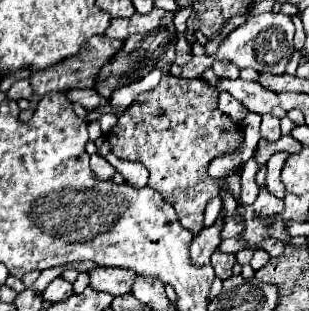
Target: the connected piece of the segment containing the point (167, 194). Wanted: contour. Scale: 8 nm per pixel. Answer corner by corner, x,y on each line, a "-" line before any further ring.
167,73
161,77
161,83
155,89
135,97
133,103
119,117
119,121
113,125
113,129
105,135
111,151
119,159
141,161
149,169
149,187
157,189
165,197
165,201
175,207
179,223
193,233
199,233
203,229
203,211
207,201
219,195
221,181
211,179
207,173
211,159
235,151
243,143
243,129
217,109
217,95
219,91
211,89
211,85
203,79
183,79

